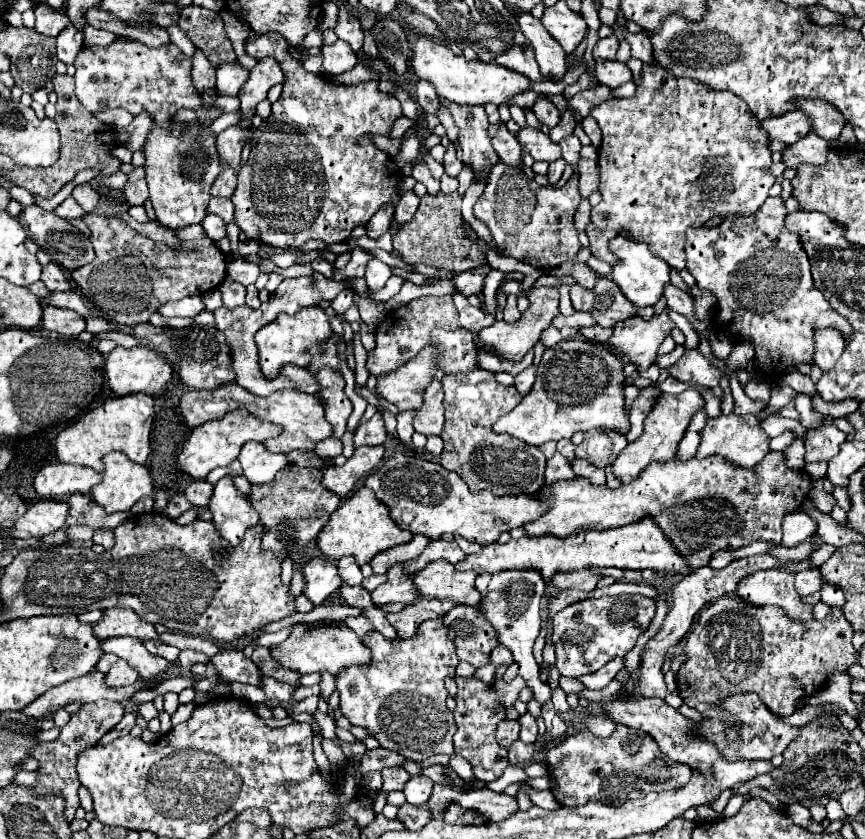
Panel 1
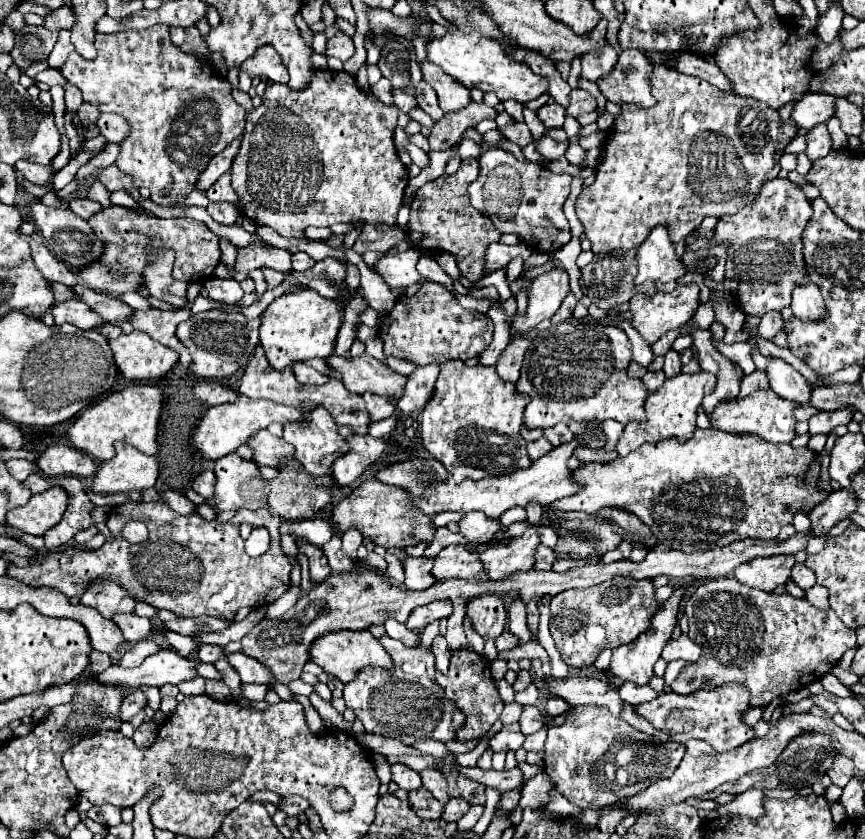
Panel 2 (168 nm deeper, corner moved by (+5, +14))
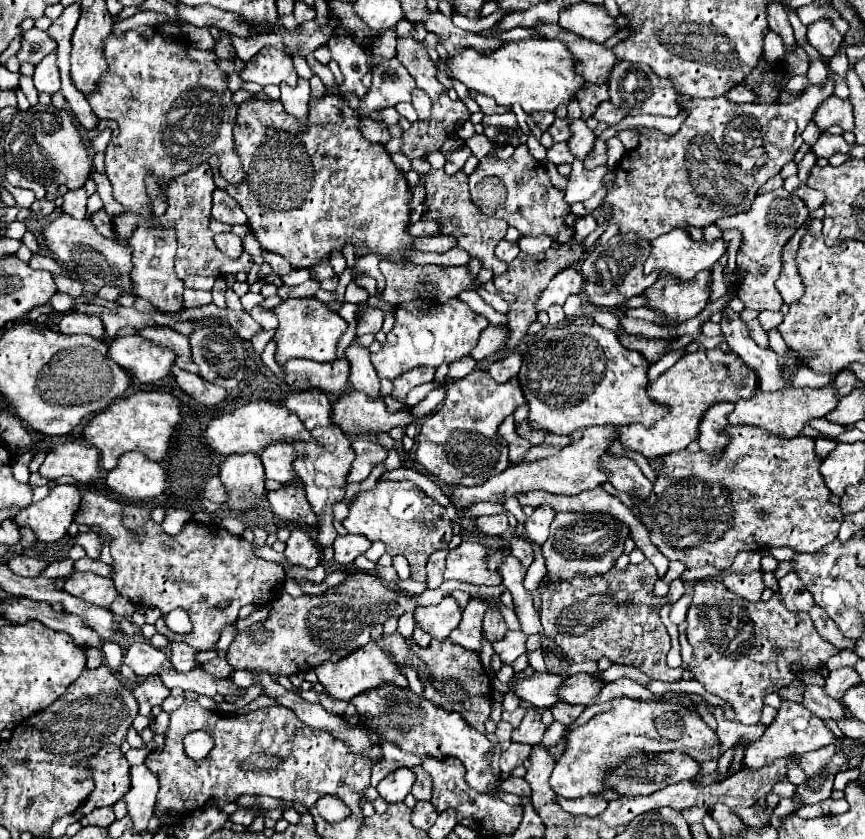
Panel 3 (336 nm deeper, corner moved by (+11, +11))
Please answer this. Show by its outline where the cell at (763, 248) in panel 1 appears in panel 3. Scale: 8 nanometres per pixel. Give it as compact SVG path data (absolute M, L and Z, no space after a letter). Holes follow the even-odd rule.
M777 189L765 195L757 195L749 211L729 215L717 221L719 229L737 227L743 233L745 245L737 253L737 267L747 271L747 277L741 281L741 285L737 285L737 291L739 291L737 297L745 303L747 309L759 309L759 311L765 311L765 309L779 311L781 309L783 299L779 291L775 289L775 281L781 271L781 251L785 243L793 237L793 233L805 223L807 215L809 211L803 199L799 199L795 193L789 193L785 189Z

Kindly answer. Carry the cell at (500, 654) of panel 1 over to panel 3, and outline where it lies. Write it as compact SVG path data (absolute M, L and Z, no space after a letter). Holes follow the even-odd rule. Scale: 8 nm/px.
M509 631L505 639L493 643L493 649L501 657L503 663L511 665L519 655L523 655L527 651L525 641L527 641L527 635L523 631Z

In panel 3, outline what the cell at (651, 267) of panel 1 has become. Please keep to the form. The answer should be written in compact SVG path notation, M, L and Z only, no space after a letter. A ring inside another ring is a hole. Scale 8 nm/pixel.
M673 229L671 233L665 233L665 235L657 237L655 241L651 241L651 245L653 245L653 249L651 249L649 259L645 261L645 273L651 273L653 269L659 269L659 271L667 271L669 275L679 277L681 281L689 281L699 271L711 269L713 263L717 263L719 257L727 251L727 243L723 239L717 239L713 243L693 241L691 235L685 229Z

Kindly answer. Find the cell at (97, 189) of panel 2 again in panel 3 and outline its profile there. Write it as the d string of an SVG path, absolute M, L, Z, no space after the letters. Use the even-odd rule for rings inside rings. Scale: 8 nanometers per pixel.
M85 189L67 191L63 195L63 211L69 213L71 217L83 219L85 217L85 205L87 205L87 193L85 193Z

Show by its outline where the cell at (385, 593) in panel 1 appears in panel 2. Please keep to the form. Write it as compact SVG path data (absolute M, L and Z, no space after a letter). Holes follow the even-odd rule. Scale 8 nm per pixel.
M403 556L401 564L405 568L405 580L403 586L407 590L425 590L429 586L433 586L437 580L431 576L431 566L433 566L433 558L425 558L425 556Z

